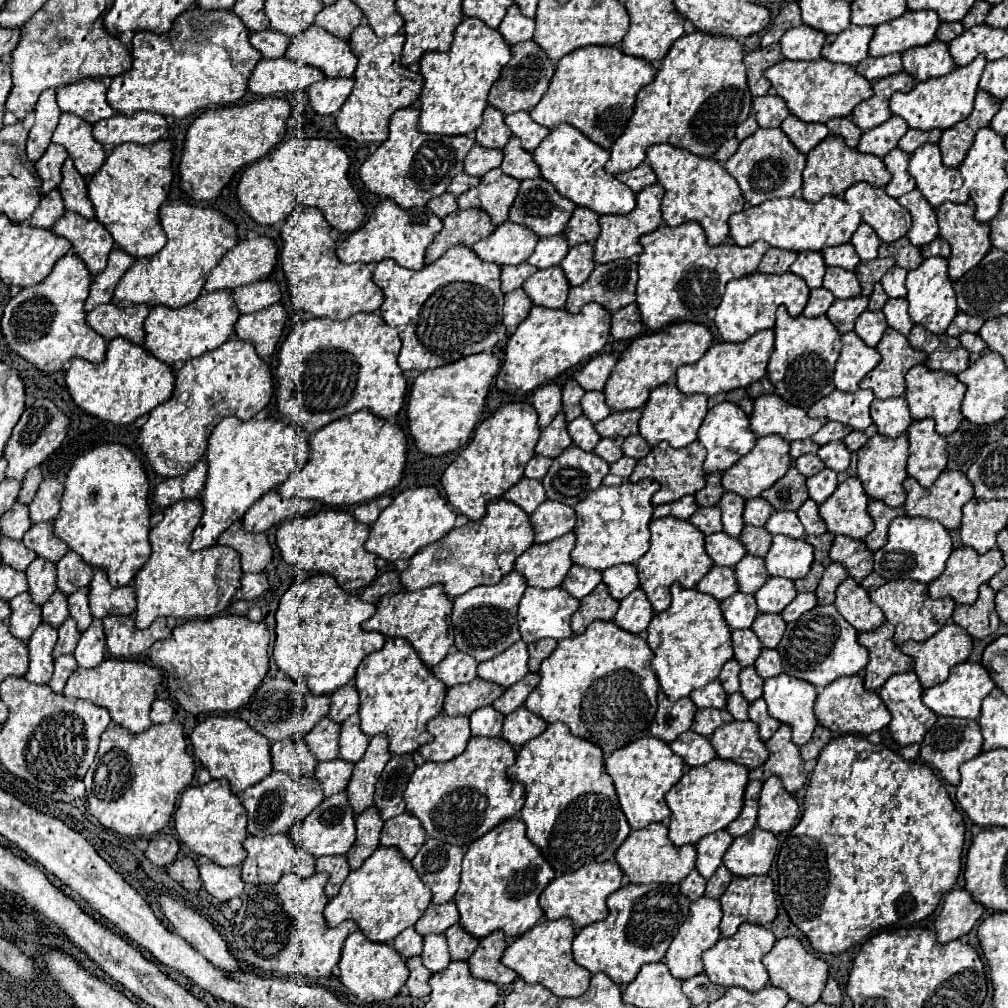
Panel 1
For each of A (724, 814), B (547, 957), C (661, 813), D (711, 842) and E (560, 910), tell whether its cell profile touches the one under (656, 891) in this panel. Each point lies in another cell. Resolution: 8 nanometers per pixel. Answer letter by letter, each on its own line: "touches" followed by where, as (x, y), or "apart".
A: apart
B: touches (573, 956)
C: apart
D: apart
E: touches (607, 910)

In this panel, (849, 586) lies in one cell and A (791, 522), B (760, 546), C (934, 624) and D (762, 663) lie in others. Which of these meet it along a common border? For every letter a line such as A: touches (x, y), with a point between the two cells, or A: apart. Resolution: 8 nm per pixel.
A: apart
B: apart
C: touches (877, 604)
D: apart

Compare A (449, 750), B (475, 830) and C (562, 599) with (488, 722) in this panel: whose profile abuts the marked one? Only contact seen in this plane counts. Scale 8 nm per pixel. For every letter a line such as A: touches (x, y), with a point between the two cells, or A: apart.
A: touches (469, 725)
B: touches (485, 736)
C: apart

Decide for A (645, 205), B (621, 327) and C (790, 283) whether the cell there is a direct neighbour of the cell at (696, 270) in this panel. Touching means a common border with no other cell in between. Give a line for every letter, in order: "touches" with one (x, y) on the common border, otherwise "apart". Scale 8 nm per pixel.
A: touches (640, 238)
B: touches (640, 314)
C: touches (724, 292)

